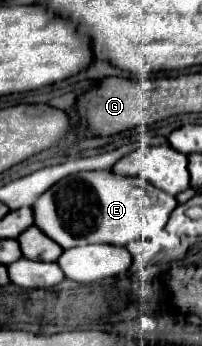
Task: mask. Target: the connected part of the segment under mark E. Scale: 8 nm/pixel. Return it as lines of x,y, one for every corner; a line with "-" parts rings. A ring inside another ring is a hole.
112,170
78,172
56,182
32,206
34,226
44,230
48,238
64,250
84,244
114,244
126,246
132,240
158,232
166,226
170,212
178,206
176,198
156,190
144,178
120,176

